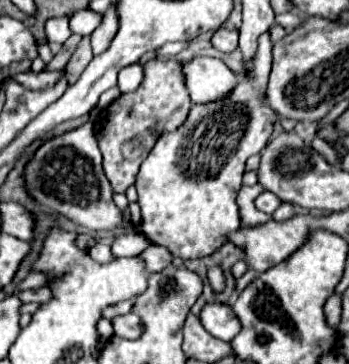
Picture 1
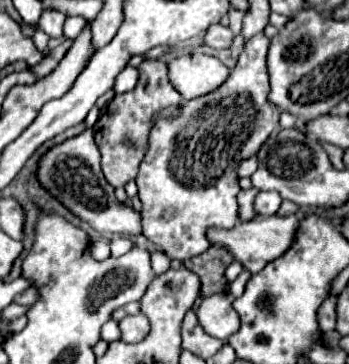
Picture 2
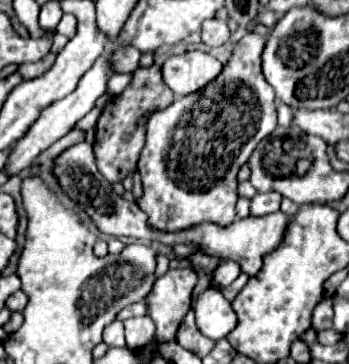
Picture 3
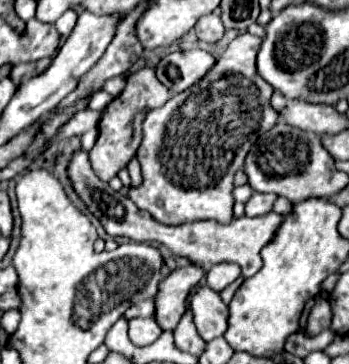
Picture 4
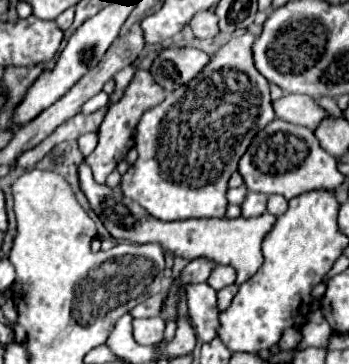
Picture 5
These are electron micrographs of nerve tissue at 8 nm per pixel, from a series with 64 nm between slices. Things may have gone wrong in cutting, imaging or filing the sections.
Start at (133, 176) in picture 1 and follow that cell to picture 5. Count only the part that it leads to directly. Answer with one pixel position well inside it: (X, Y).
(118, 134)

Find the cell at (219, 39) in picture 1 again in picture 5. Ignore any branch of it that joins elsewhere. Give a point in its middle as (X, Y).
(205, 26)

